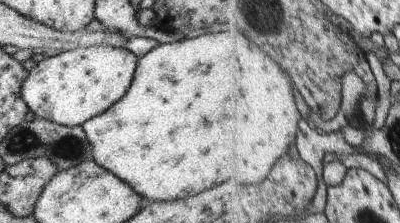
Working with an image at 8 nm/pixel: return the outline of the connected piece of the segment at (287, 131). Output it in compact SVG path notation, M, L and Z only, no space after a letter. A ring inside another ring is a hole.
M205 32L192 37L192 39L184 38L176 40L174 43L158 43L146 55L137 58L136 67L125 94L106 111L90 118L81 126L88 143L90 143L91 156L94 157L92 162L96 162L106 171L110 171L118 179L124 179L138 195L144 195L150 201L174 201L174 199L196 195L208 187L214 187L224 181L230 181L230 183L240 181L246 185L262 183L271 174L276 161L280 157L288 156L288 149L294 145L298 129L303 121L298 103L296 103L294 86L296 87L289 71L284 71L278 61L270 59L270 55L266 51L262 51L256 43L252 43L244 33Z

